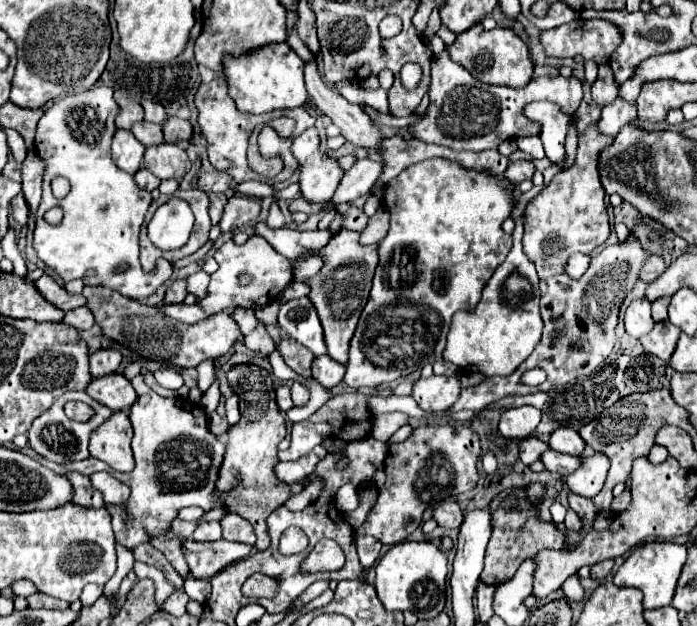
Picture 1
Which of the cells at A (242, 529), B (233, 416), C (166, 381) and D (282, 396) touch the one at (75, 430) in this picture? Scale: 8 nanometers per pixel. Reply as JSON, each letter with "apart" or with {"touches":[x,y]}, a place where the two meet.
{"A":"apart","B":"apart","C":"apart","D":"apart"}

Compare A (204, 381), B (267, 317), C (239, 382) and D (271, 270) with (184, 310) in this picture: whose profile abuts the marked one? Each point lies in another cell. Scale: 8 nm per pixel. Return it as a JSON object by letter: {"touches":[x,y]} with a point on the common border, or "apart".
{"A":"apart","B":"apart","C":"apart","D":{"touches":[202,309]}}

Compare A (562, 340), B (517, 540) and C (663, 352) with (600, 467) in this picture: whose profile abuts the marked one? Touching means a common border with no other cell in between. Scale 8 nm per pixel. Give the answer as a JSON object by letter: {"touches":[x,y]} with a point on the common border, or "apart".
{"A":"apart","B":"apart","C":"apart"}

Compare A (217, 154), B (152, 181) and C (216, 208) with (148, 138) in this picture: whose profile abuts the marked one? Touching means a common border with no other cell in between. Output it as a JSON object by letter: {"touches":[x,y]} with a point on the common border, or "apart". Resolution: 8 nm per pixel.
{"A":"apart","B":"apart","C":"apart"}

